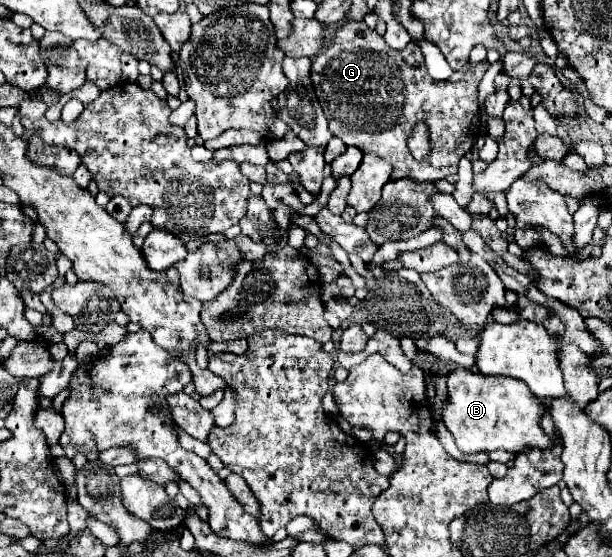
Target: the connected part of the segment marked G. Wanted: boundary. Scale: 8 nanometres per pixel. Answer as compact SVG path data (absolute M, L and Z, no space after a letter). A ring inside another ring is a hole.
M364 22L342 24L312 60L310 80L318 102L328 118L330 132L346 146L356 146L364 154L384 158L392 168L392 180L412 178L416 182L434 182L458 172L458 160L472 150L480 134L480 116L476 106L476 88L488 64L476 66L478 76L454 72L448 80L432 80L424 56L416 42L404 50L388 48L386 40ZM424 122L430 132L432 150L428 158L414 162L408 150L412 126Z

